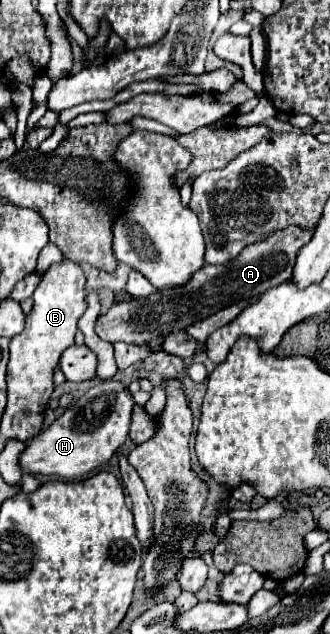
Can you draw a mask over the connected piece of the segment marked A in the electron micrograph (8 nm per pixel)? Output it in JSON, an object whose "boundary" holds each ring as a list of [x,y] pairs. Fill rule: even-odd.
{"boundary":[[[287,226],[287,230],[279,230],[269,234],[263,242],[255,242],[241,250],[241,254],[227,264],[205,264],[199,272],[193,274],[191,282],[183,288],[155,292],[145,300],[131,302],[115,302],[105,316],[97,318],[97,334],[107,342],[131,342],[131,344],[147,344],[157,334],[179,332],[193,322],[199,322],[207,316],[213,316],[225,306],[235,302],[253,300],[263,292],[271,290],[287,282],[293,274],[295,256],[301,246],[311,240],[313,232],[297,226]]]}

